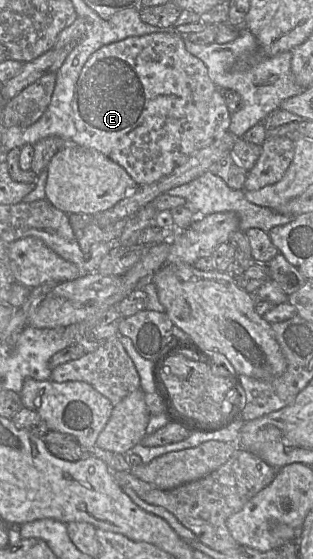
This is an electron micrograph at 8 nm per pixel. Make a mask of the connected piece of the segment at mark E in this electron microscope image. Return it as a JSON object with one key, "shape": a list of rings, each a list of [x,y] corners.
{"shape":[[[157,32],[105,45],[86,61],[72,100],[76,133],[71,142],[92,148],[123,167],[138,186],[170,175],[199,150],[229,131],[231,113],[224,91],[210,79],[206,65],[189,53],[181,34]]]}

